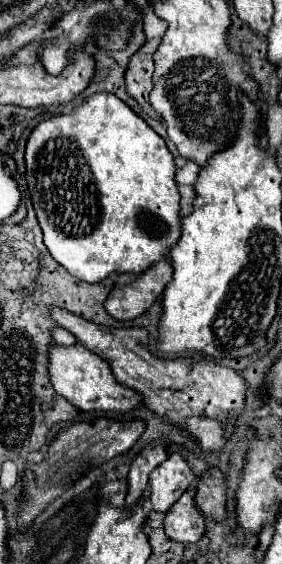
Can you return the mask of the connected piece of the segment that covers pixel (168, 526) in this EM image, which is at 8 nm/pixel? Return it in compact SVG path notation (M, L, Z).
M189 488L165 514L165 534L175 542L197 542L205 534L203 514L195 508L195 488Z

